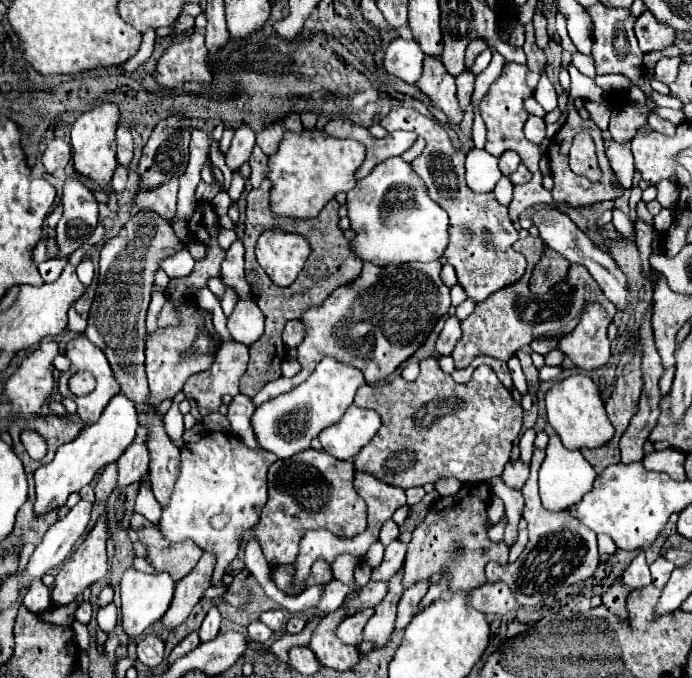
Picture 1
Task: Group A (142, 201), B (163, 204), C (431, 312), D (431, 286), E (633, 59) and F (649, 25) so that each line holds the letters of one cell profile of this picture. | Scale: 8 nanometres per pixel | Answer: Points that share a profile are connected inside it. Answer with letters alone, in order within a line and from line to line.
A B
C D
E
F

